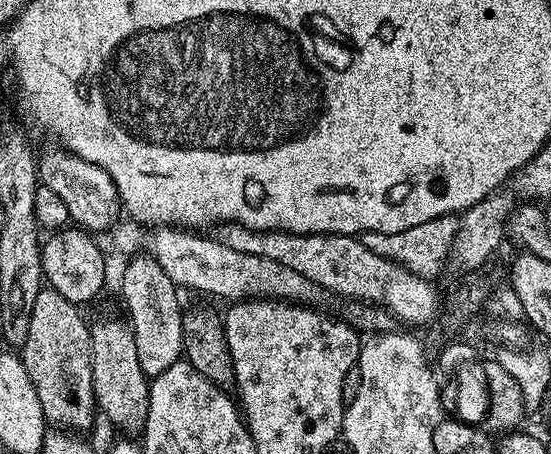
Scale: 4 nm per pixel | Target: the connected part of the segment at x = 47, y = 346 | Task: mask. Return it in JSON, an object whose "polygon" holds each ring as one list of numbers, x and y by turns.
{"polygon":[[42,289,35,297,27,341,19,348,19,354,35,393,39,393,46,424,85,433,93,423,93,411,95,415,98,405,91,381,91,327,77,311,78,304,67,301,67,297,52,289]]}

